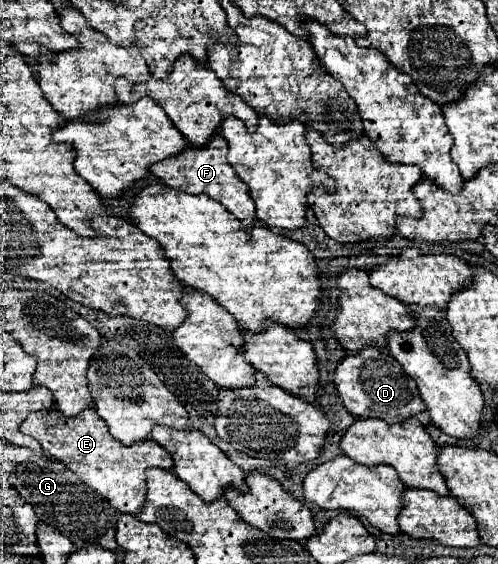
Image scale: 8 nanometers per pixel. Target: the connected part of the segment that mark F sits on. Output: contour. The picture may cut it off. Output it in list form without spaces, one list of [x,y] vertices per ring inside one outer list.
[[[215,132],[205,146],[187,146],[183,152],[169,156],[151,166],[151,172],[167,186],[187,192],[187,194],[207,194],[209,198],[221,202],[243,226],[253,226],[255,220],[255,204],[247,192],[243,180],[239,180],[235,168],[227,162],[227,142]]]

